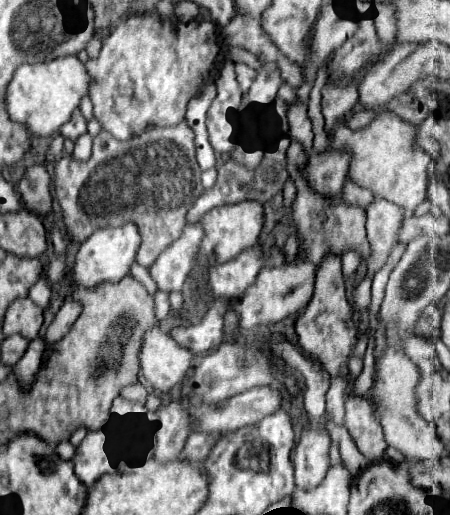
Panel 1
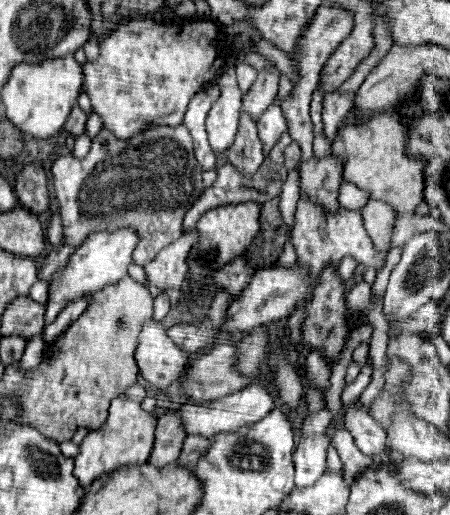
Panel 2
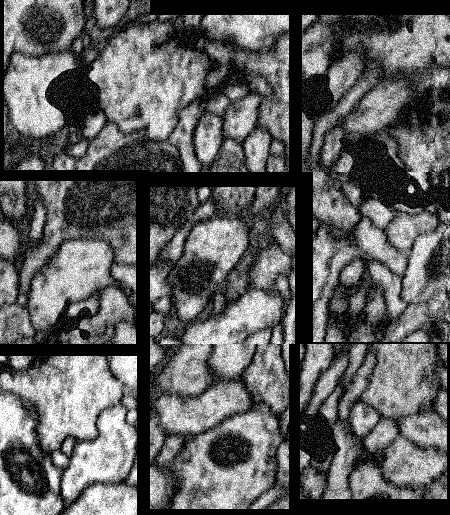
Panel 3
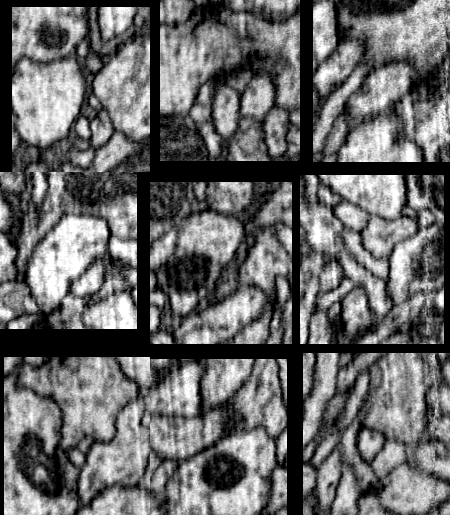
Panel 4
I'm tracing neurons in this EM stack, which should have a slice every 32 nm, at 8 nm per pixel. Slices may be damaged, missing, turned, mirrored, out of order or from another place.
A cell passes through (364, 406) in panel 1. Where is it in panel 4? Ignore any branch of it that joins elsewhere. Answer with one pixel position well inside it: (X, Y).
(370, 442)

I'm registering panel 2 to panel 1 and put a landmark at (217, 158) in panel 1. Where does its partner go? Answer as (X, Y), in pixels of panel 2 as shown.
(217, 158)

